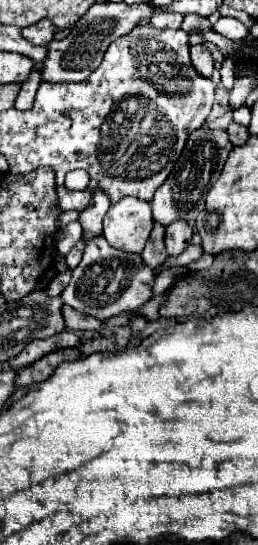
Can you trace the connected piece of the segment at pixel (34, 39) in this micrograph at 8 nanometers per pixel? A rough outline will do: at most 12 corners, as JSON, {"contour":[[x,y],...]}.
{"contour":[[49,19],[25,27],[23,35],[33,45],[47,45],[55,25]]}

